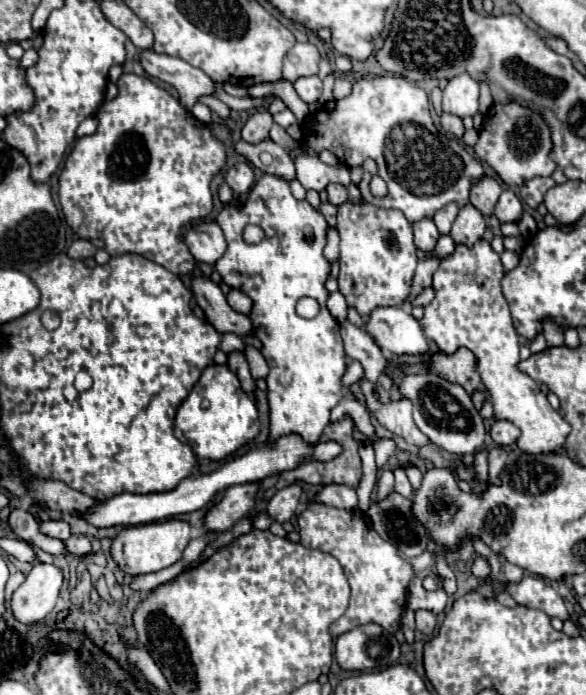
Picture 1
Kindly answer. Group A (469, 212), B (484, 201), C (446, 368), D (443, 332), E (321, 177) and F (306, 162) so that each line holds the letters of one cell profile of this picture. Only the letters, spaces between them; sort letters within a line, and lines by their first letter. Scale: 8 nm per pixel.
A
B
C
D
E F

